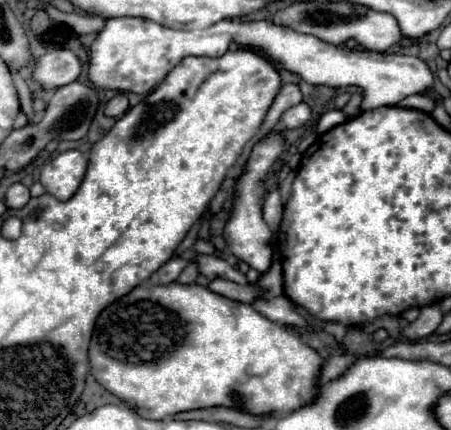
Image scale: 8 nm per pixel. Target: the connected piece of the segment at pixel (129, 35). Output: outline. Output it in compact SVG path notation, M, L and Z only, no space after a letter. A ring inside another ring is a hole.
M131 17L107 19L105 29L91 43L89 81L99 89L147 95L183 57L221 57L231 43L263 51L267 59L281 63L283 69L299 75L311 85L327 85L335 89L359 85L365 93L365 99L361 103L363 111L397 105L403 97L421 93L433 85L433 75L429 67L417 57L407 57L401 53L383 55L375 51L347 51L313 35L303 35L271 21L221 19L207 29L181 31L163 27L147 19Z

